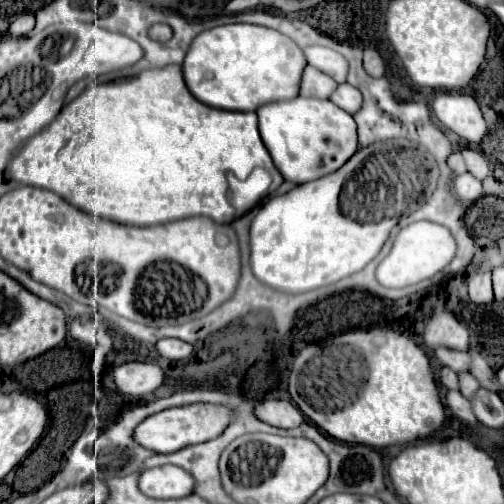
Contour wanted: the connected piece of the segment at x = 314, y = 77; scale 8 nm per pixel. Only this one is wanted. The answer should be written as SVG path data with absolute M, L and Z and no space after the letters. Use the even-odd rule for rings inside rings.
M306 66L304 76L302 76L302 86L300 86L300 96L304 98L330 98L330 94L336 90L336 82L326 76L324 72Z

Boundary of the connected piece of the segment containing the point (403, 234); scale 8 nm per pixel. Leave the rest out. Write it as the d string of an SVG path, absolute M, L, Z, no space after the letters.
M414 222L400 230L390 254L380 262L376 278L386 288L406 288L442 272L452 262L454 256L456 240L448 228L434 222Z

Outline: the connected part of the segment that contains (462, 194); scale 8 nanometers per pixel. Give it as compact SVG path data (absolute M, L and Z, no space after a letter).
M468 172L460 174L454 180L454 194L464 206L470 206L484 194L482 192L482 182L478 178L474 178L472 174L468 174Z

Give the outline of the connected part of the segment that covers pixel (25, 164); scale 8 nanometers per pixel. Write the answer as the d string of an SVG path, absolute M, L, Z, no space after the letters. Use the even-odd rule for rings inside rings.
M166 66L108 84L90 82L82 96L62 108L46 130L20 148L18 156L10 160L6 176L56 192L92 216L128 226L154 226L190 216L208 216L214 222L230 224L236 220L236 210L226 196L226 172L234 172L236 178L248 178L256 166L272 174L276 172L258 132L258 116L254 112L230 112L202 104L184 84L182 68Z

